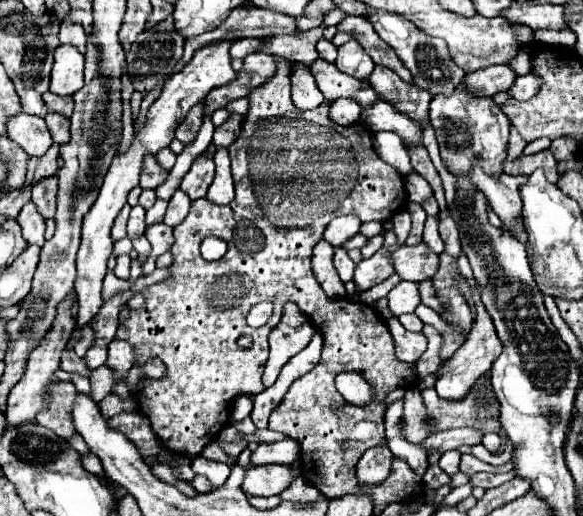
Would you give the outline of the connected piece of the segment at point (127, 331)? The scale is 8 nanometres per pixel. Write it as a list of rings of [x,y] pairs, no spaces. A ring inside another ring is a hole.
[[[275,56],[275,64],[277,64],[277,70],[271,76],[271,80],[253,88],[247,96],[249,110],[243,118],[241,130],[243,130],[243,136],[249,136],[249,138],[237,138],[229,146],[231,172],[235,178],[235,200],[229,206],[215,206],[213,202],[199,202],[199,200],[191,202],[191,210],[189,210],[187,218],[181,224],[177,224],[173,230],[175,244],[171,248],[171,254],[175,260],[173,260],[171,278],[143,290],[143,296],[147,300],[145,310],[131,310],[129,320],[125,324],[119,324],[115,338],[127,340],[137,348],[137,364],[143,364],[147,360],[147,356],[157,356],[167,366],[163,378],[143,380],[141,390],[139,390],[139,410],[149,418],[151,428],[157,434],[157,438],[163,442],[163,446],[167,446],[169,450],[173,450],[177,454],[195,458],[205,448],[205,444],[209,444],[209,440],[211,440],[209,434],[213,434],[221,424],[225,424],[229,420],[229,406],[231,406],[233,398],[241,396],[241,394],[259,394],[265,390],[261,372],[263,372],[267,352],[269,352],[267,336],[269,336],[271,328],[279,324],[285,302],[289,302],[289,300],[295,302],[301,308],[301,312],[313,322],[313,326],[323,334],[325,344],[323,344],[319,364],[309,374],[297,378],[289,386],[287,396],[281,400],[281,404],[271,412],[269,430],[283,432],[289,438],[297,440],[301,444],[300,468],[305,480],[309,480],[309,484],[313,484],[321,494],[325,494],[329,498],[339,498],[339,496],[357,492],[359,486],[357,486],[357,478],[355,478],[355,464],[361,458],[361,454],[367,448],[385,444],[383,420],[386,408],[385,396],[399,386],[405,386],[405,388],[415,386],[417,372],[415,372],[413,364],[403,364],[395,358],[393,338],[387,330],[387,324],[379,318],[377,312],[371,310],[369,304],[359,304],[355,300],[339,302],[335,298],[329,298],[323,292],[323,288],[317,282],[313,268],[311,268],[311,254],[313,254],[315,244],[323,238],[323,230],[335,216],[353,214],[353,216],[361,218],[361,222],[369,222],[369,220],[385,222],[401,210],[403,202],[407,204],[407,192],[405,192],[403,176],[393,166],[383,162],[377,156],[377,152],[373,150],[373,136],[363,124],[339,126],[333,122],[333,128],[337,128],[337,132],[341,132],[341,136],[349,136],[349,144],[353,144],[353,156],[357,156],[357,182],[353,182],[353,192],[349,192],[349,196],[345,196],[345,200],[341,200],[341,208],[337,208],[337,212],[329,212],[329,216],[321,216],[321,220],[317,220],[317,224],[313,224],[313,228],[273,228],[273,224],[269,224],[269,220],[265,220],[265,212],[261,212],[261,208],[257,208],[257,196],[253,196],[253,184],[249,184],[249,156],[255,150],[251,136],[257,132],[257,126],[263,120],[271,120],[271,118],[293,118],[293,120],[303,118],[309,124],[317,124],[317,128],[319,128],[319,124],[331,122],[331,118],[329,118],[331,102],[323,102],[317,110],[311,110],[311,112],[301,112],[293,106],[291,92],[289,92],[289,86],[291,86],[289,78],[291,78],[293,62],[285,60],[283,56]],[[207,236],[217,236],[227,242],[229,248],[227,248],[227,254],[223,256],[223,260],[207,262],[201,258],[199,246]],[[225,276],[239,276],[241,288],[245,288],[245,296],[241,296],[241,300],[237,300],[237,308],[213,308],[213,304],[209,304],[209,296],[205,296],[205,292],[209,292],[209,284],[217,284],[217,280],[221,280]],[[261,300],[273,302],[273,306],[275,306],[273,316],[269,318],[269,322],[265,326],[251,328],[245,322],[247,312]],[[343,370],[361,372],[369,380],[369,384],[375,388],[375,392],[377,392],[375,400],[363,408],[351,408],[335,388],[335,376]],[[343,440],[349,440],[351,444],[347,450],[341,452]]]

